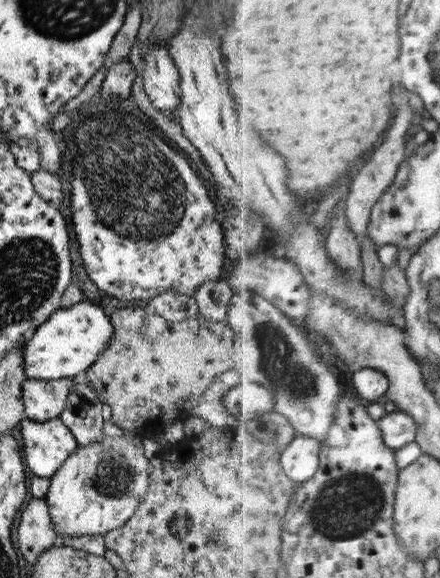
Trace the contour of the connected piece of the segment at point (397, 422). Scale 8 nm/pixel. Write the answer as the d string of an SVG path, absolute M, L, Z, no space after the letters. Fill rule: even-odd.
M398 408L388 412L377 422L383 431L386 445L396 452L398 449L417 441L418 423L414 421L412 415L404 413L402 409Z

